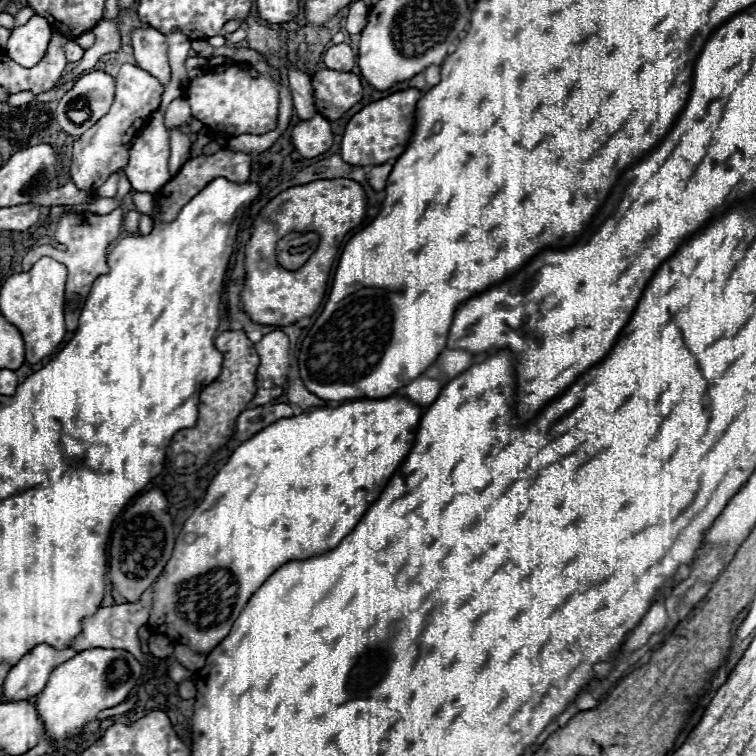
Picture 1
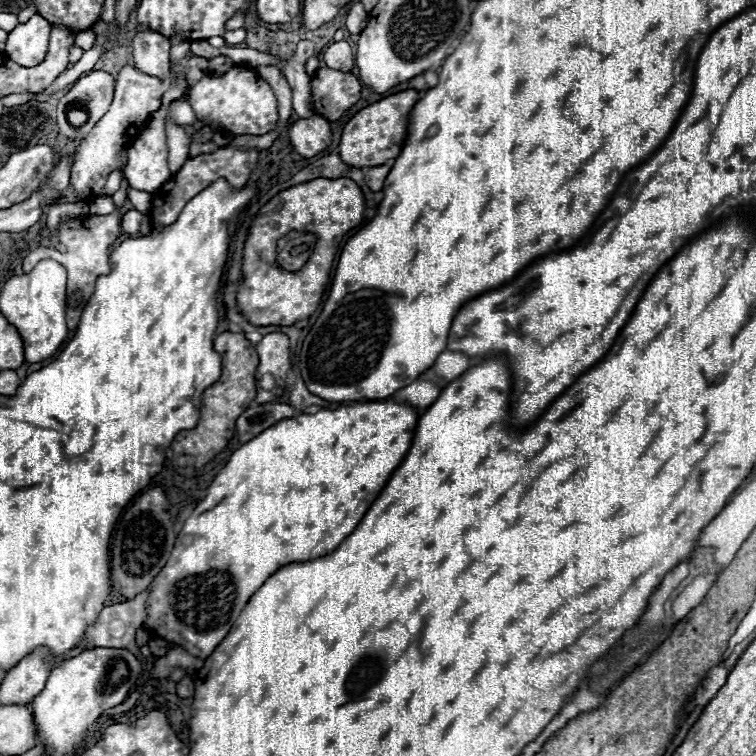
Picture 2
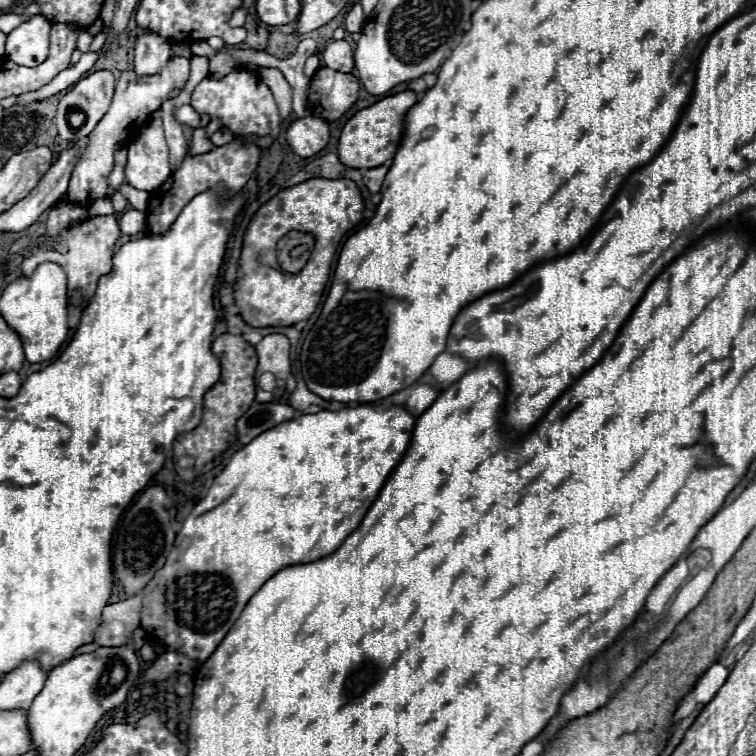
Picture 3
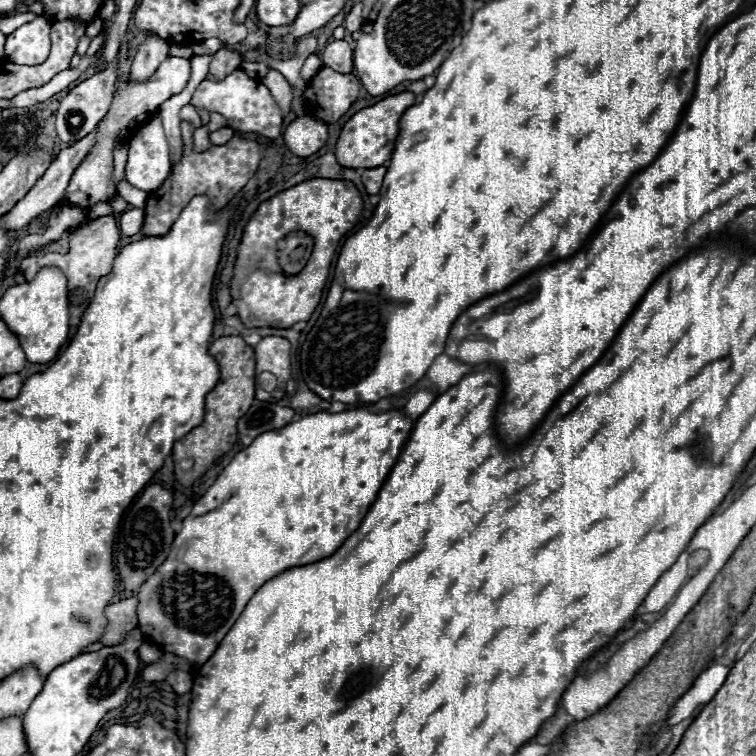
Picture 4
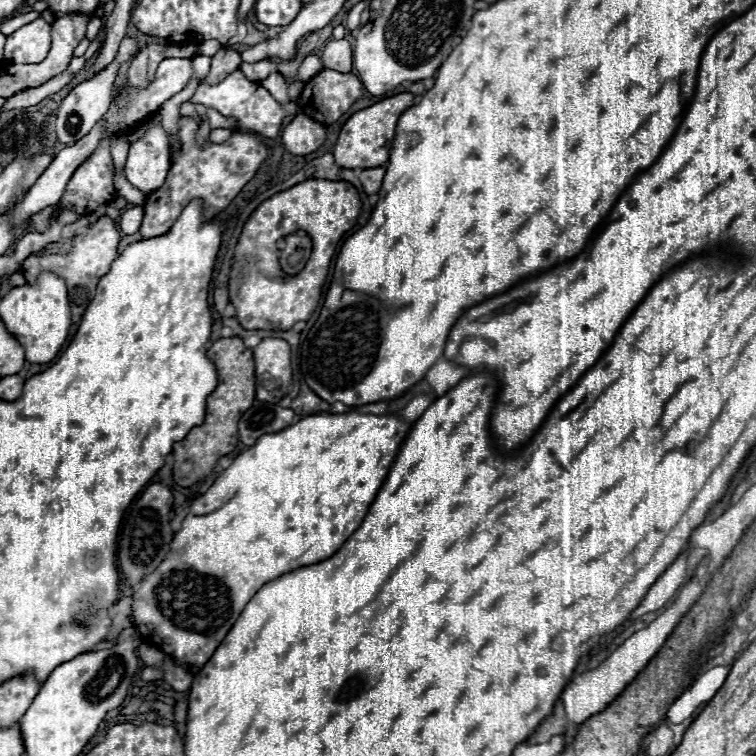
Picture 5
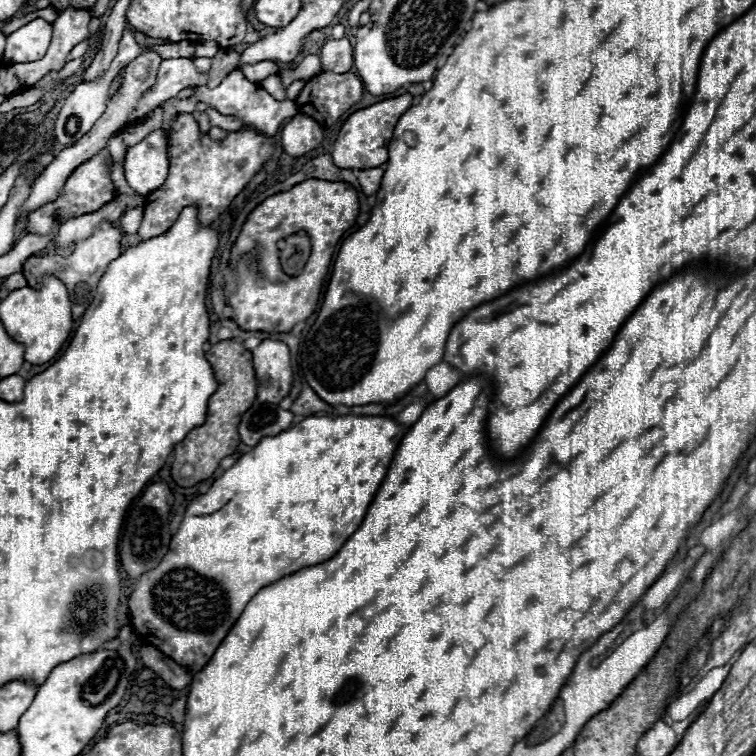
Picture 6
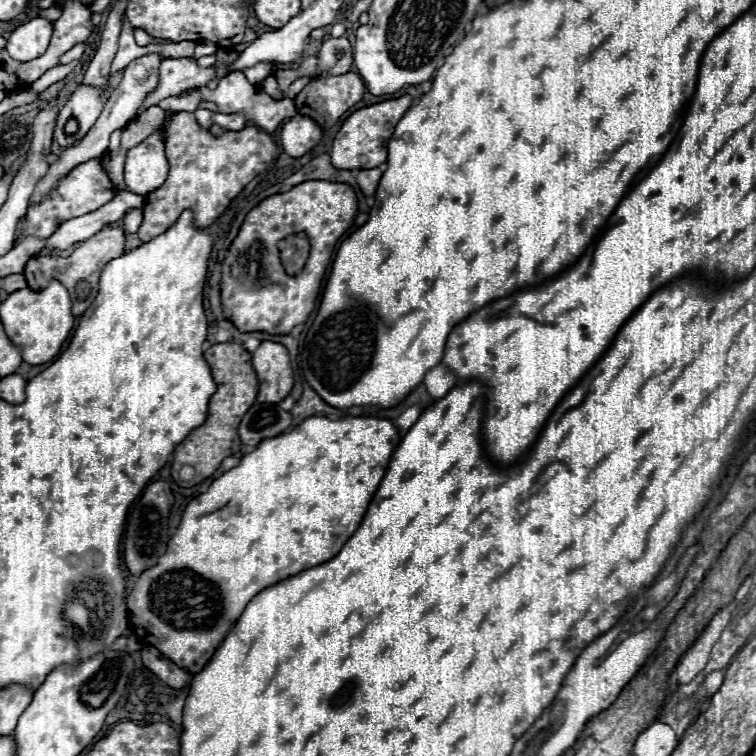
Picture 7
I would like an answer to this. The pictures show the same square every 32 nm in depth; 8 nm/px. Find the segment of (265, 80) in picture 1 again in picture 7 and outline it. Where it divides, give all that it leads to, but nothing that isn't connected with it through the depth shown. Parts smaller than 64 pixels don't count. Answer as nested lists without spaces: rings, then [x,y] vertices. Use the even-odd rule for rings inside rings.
[[[230,72],[228,76],[224,76],[216,90],[208,90],[206,86],[202,86],[202,88],[198,88],[198,92],[200,92],[204,102],[216,104],[222,114],[238,114],[240,112],[240,114],[244,114],[248,126],[256,126],[256,128],[260,128],[260,130],[264,130],[268,134],[274,134],[276,128],[282,124],[282,120],[296,116],[296,106],[294,106],[292,100],[284,100],[284,102],[274,100],[260,86],[252,86],[244,78],[242,72]]]

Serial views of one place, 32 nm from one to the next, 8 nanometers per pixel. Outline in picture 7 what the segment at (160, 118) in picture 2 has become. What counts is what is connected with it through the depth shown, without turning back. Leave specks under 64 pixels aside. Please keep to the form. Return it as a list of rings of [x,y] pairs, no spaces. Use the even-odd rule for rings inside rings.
[[[156,130],[146,140],[128,150],[124,180],[134,194],[146,196],[158,190],[164,184],[166,176],[168,160],[164,154],[164,136]]]

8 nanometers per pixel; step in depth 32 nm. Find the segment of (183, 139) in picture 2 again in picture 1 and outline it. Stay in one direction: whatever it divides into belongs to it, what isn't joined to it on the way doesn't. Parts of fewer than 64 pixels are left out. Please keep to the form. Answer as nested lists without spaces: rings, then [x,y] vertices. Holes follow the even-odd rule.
[[[170,128],[170,172],[176,174],[180,166],[186,162],[190,150],[190,138],[182,132],[182,128]]]

